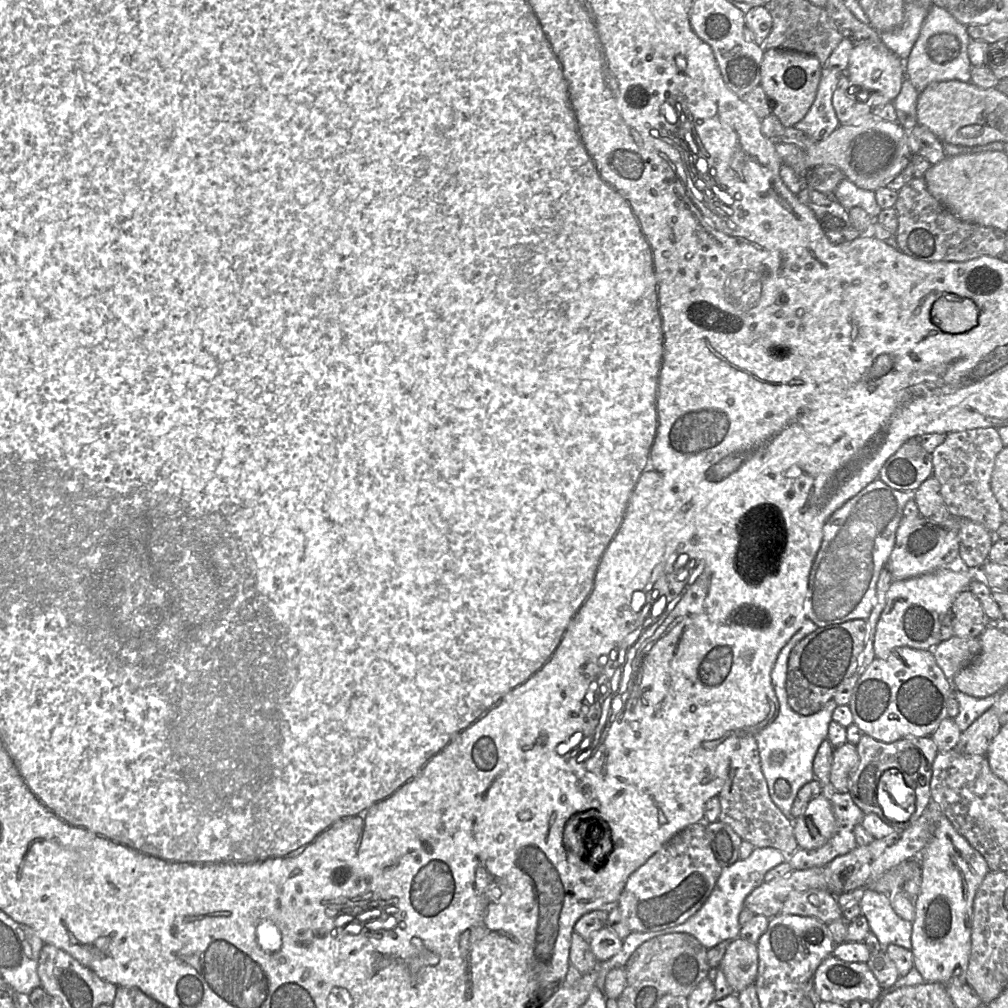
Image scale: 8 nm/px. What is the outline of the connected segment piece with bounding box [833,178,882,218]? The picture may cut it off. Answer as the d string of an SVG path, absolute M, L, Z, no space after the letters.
M847 178L837 185L833 191L833 195L837 202L846 210L850 210L853 207L860 207L872 218L877 218L882 210L877 204L873 191L860 189Z

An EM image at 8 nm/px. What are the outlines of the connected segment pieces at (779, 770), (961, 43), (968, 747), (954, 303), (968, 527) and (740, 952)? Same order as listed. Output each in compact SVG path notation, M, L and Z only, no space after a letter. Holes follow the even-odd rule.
M806 618L802 627L779 651L771 671L771 682L779 709L774 720L755 735L761 771L767 783L769 796L776 807L787 818L791 818L791 807L798 790L814 779L813 760L820 744L823 740L827 739L828 726L832 721L832 713L837 707L836 703L830 699L817 713L802 716L794 712L788 704L786 674L790 653L803 638L814 632L817 628L817 625L813 621ZM777 780L788 782L790 787L788 797L780 798L774 793L774 785Z
M933 5L910 55L905 60L905 78L911 81L919 93L933 82L970 82L973 67L967 52L970 41L967 26L956 20L946 8Z
M992 706L962 732L954 748L963 755L987 755L988 748L1002 725Z
M945 294L932 305L932 322L943 332L959 334L972 329L978 321L975 303L956 294Z
M961 519L958 530L959 564L969 570L980 570L996 538L981 524Z
M738 937L727 947L718 966L727 983L738 994L756 980L758 970L757 944Z

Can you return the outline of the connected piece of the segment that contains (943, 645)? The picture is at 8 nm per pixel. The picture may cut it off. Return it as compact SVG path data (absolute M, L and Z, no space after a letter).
M952 636L942 640L933 649L932 653L936 663L948 680L954 677L965 667L972 663L981 650L979 637L960 638Z

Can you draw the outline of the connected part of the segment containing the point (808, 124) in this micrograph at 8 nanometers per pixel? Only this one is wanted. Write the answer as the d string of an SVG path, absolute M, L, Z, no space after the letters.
M822 68L815 100L805 117L794 125L814 141L826 138L840 125L833 108L832 96L841 73L845 72Z

